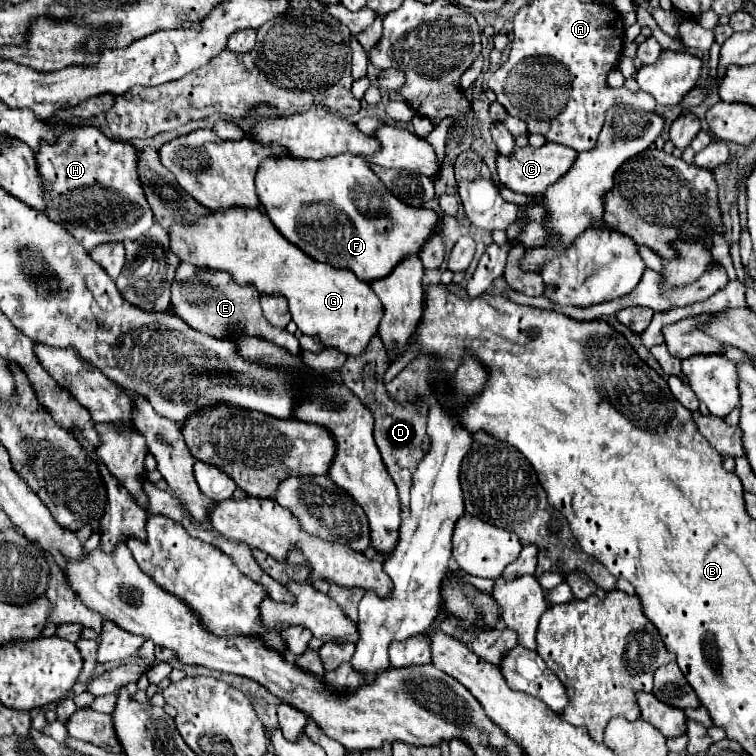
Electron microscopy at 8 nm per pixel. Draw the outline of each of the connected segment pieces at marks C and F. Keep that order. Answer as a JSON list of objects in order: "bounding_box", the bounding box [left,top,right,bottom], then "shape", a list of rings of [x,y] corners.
[{"bounding_box":[496,143,578,197],"shape":[[[546,143],[542,147],[530,147],[530,145],[514,147],[514,155],[500,155],[498,153],[496,171],[498,171],[498,177],[504,187],[508,187],[516,193],[542,197],[544,191],[548,189],[548,183],[556,183],[566,173],[566,169],[572,167],[576,155],[578,155],[576,151],[572,151],[564,145],[556,145],[556,143]]]},{"bounding_box":[256,153,440,283],"shape":[[[348,153],[320,161],[266,159],[256,175],[256,191],[274,227],[290,243],[320,263],[350,269],[368,283],[390,275],[408,255],[418,255],[428,235],[440,227],[438,213],[404,205],[380,185],[366,159]]]}]

